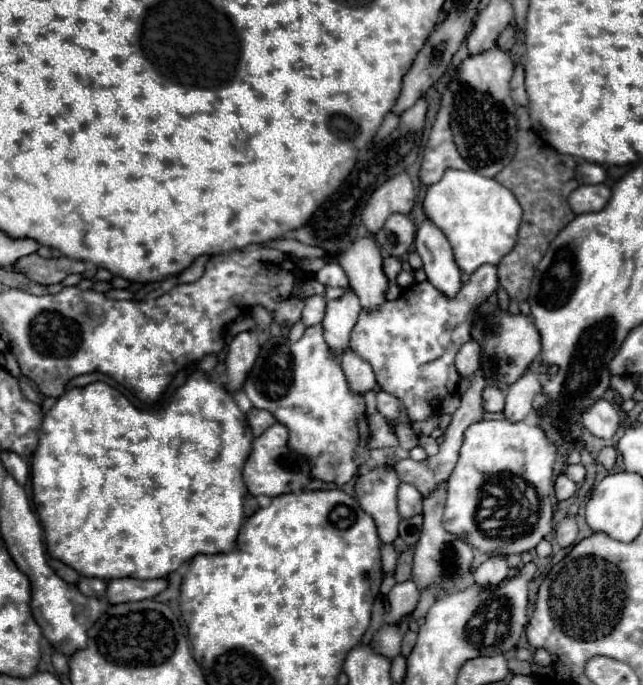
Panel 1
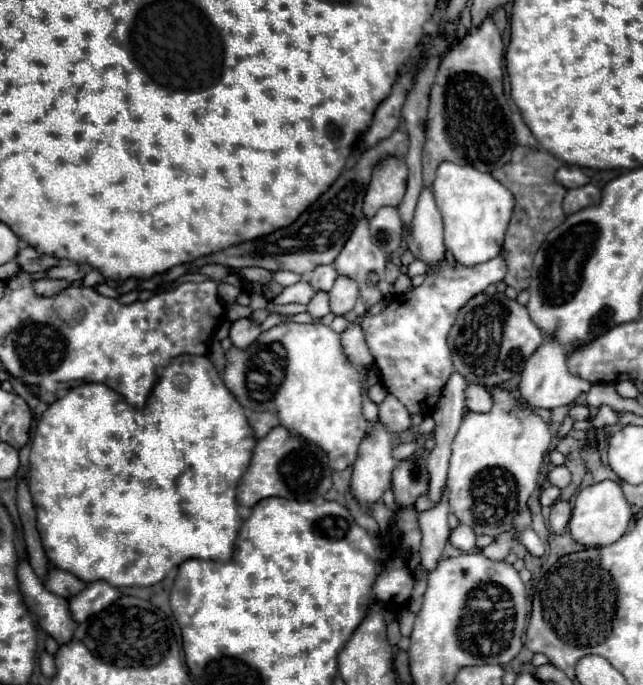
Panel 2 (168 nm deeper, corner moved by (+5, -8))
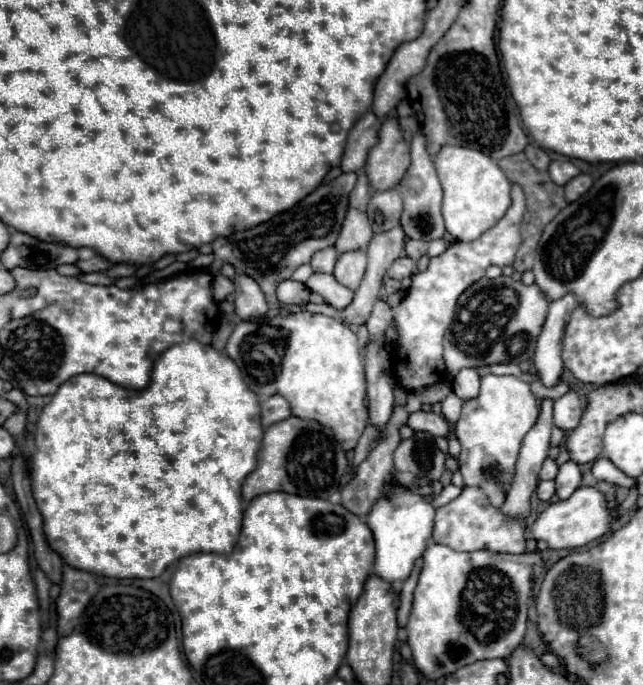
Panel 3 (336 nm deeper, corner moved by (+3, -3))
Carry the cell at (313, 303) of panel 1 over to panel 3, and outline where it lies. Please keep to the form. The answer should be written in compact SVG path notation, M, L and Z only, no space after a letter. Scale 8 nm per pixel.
M314 273L306 281L306 287L314 293L320 293L324 297L324 301L328 305L332 305L334 309L344 309L354 299L354 291L350 291L346 285L338 283L334 279L334 275L330 275L330 273Z

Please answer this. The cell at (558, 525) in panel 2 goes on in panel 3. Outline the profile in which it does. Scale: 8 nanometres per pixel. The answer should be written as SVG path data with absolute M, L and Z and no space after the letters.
M570 459L570 461L566 461L564 465L560 465L560 471L558 471L556 479L554 479L558 497L560 497L560 499L568 499L568 497L578 489L580 479L582 479L582 475L580 475L578 463L574 463L574 461Z

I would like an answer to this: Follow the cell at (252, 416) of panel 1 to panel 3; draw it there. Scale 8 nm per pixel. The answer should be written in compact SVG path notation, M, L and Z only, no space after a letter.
M272 395L266 401L262 401L262 425L270 427L272 423L278 423L282 419L288 419L292 415L290 405L282 395Z

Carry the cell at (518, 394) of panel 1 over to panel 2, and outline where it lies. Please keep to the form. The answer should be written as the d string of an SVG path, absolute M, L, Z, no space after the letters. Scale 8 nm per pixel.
M546 338L546 342L524 364L524 370L520 374L520 384L518 384L518 400L520 400L520 404L526 404L530 408L554 410L558 406L572 404L582 392L588 392L590 386L592 386L590 382L586 382L578 376L572 376L572 372L568 370L568 364L566 364L564 348L556 340Z

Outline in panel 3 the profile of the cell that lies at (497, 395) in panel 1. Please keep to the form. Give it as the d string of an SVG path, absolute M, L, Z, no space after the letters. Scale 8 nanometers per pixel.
M462 369L452 381L452 389L464 401L474 399L480 391L480 375L474 369Z

